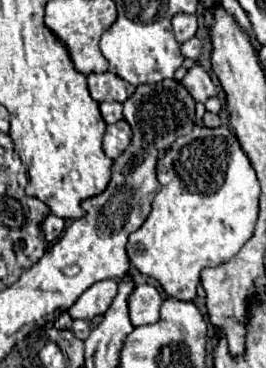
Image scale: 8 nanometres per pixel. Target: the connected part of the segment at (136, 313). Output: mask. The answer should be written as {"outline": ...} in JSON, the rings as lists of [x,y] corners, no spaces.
{"outline":[[[138,285],[134,293],[130,295],[128,307],[130,307],[130,319],[134,327],[140,325],[150,325],[158,321],[160,305],[162,305],[162,295],[154,285]]]}

